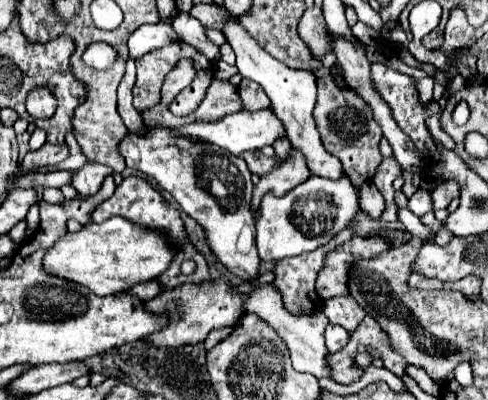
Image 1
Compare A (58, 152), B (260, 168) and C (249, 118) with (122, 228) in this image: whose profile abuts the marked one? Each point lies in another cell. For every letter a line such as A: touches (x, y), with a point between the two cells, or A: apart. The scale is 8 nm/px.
A: apart
B: apart
C: apart

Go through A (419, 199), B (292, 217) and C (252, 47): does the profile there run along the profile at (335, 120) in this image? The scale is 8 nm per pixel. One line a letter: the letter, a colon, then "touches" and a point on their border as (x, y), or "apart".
A: apart
B: touches (350, 180)
C: touches (318, 130)

